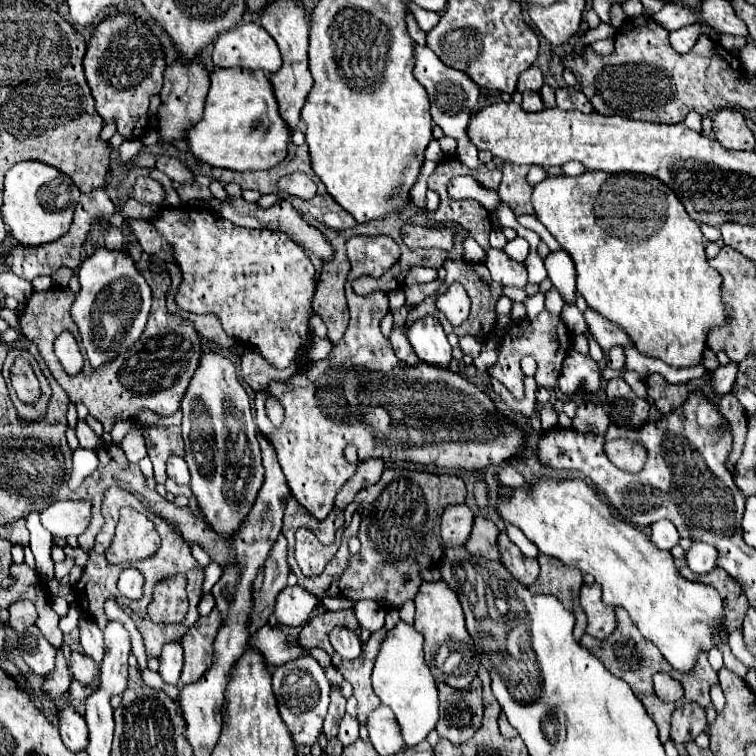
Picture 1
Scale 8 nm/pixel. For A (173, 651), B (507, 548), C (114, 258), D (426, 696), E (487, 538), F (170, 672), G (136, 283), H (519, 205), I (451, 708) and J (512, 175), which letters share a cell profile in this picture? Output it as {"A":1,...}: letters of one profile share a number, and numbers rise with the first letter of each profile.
{"A":1,"B":2,"C":3,"D":4,"E":5,"F":1,"G":3,"H":6,"I":7,"J":6}

